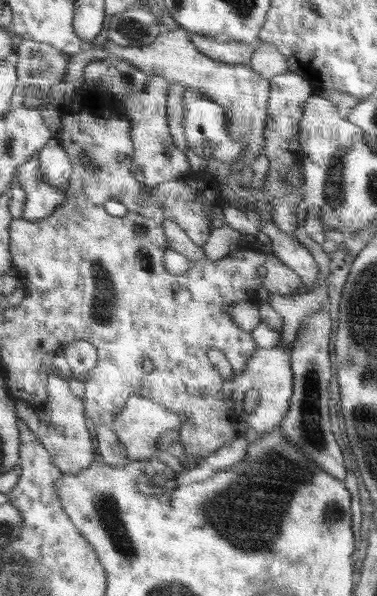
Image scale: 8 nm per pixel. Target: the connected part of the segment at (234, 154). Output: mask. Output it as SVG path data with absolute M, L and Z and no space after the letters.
M186 90L183 99L184 134L189 149L206 160L213 158L233 164L244 151L244 141L230 136L226 109L197 90Z

